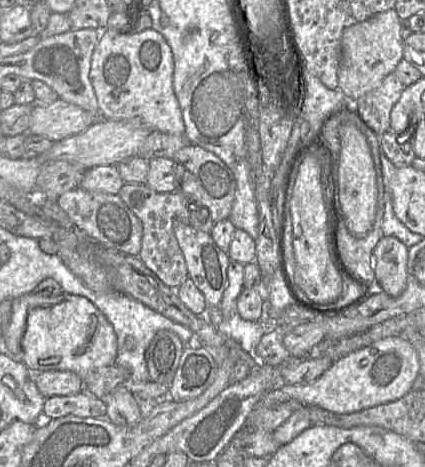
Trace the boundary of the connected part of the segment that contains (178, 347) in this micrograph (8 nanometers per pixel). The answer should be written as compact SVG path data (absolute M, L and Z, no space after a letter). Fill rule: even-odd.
M158 331L145 353L151 381L171 384L184 349L185 345L175 333Z

